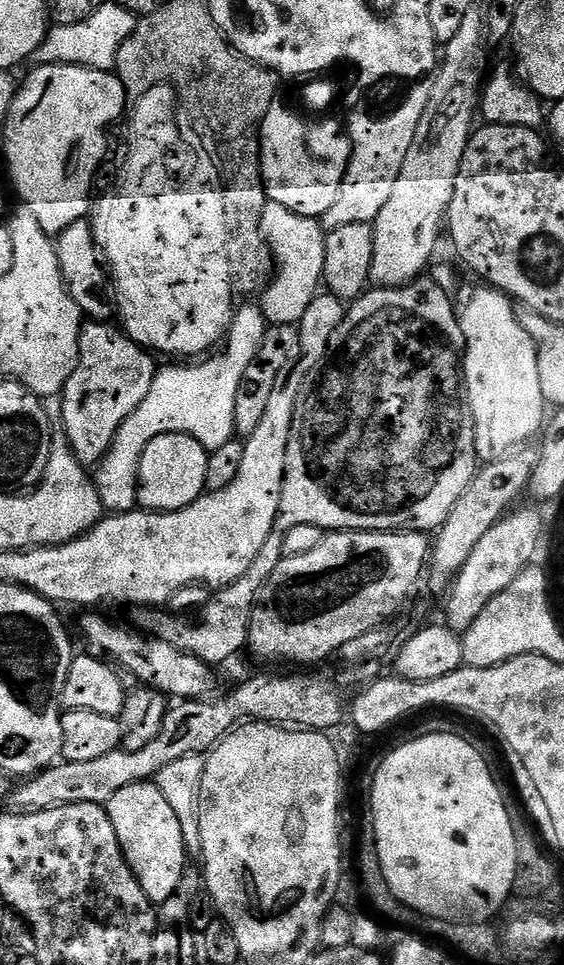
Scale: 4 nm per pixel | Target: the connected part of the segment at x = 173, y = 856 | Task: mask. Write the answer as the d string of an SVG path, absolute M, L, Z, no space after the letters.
M145 782L122 786L122 790L118 790L114 798L110 798L106 807L114 826L114 834L118 834L122 854L134 878L138 878L138 886L142 886L146 898L150 898L153 906L166 902L166 898L174 894L178 882L182 882L186 867L182 825L178 823L170 802L166 802L162 790L158 790L155 782Z

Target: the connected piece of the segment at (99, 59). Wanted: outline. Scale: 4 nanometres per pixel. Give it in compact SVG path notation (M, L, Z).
M105 2L86 22L58 24L49 27L48 37L38 46L34 60L41 64L73 64L79 68L93 68L99 72L112 72L116 66L118 50L122 42L130 38L136 29L137 15L126 10L118 2Z

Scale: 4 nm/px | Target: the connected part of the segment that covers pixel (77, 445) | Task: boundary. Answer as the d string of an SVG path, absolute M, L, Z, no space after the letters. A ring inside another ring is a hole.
M88 322L81 327L77 368L70 375L62 393L62 401L64 400L64 405L60 408L61 414L64 415L62 431L68 437L68 444L74 450L74 454L85 466L96 466L103 460L122 422L126 422L126 418L130 418L130 414L138 410L142 398L150 394L150 386L158 371L158 364L152 361L153 353L135 344L127 332L117 325L116 328L112 322Z

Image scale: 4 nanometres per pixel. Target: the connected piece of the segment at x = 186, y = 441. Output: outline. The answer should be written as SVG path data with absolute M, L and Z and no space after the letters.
M167 432L153 436L140 457L140 479L137 483L139 507L149 512L177 512L190 506L206 489L207 452L193 436L184 432Z

